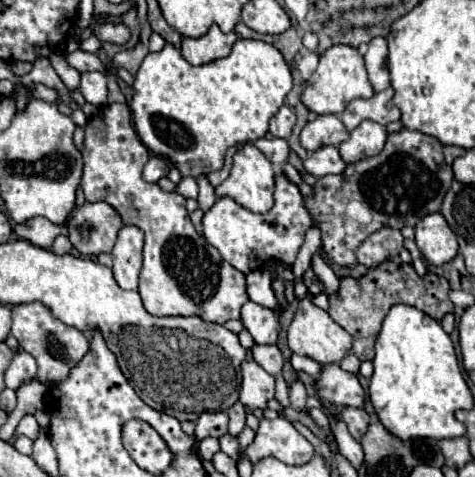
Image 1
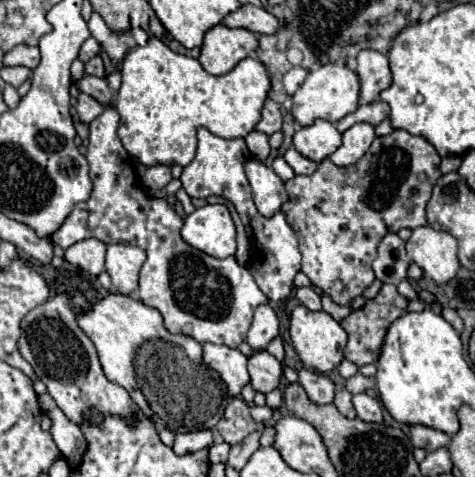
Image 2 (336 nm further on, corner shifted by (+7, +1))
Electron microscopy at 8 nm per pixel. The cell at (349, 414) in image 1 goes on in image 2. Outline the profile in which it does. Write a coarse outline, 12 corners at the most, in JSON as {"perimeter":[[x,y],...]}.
{"perimeter":[[348,390],[336,392],[334,404],[340,414],[356,418],[352,394]]}

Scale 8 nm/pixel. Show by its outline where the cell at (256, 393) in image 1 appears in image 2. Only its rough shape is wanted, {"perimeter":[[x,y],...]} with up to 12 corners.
{"perimeter":[[204,342],[202,360],[232,396],[250,382],[240,350]]}

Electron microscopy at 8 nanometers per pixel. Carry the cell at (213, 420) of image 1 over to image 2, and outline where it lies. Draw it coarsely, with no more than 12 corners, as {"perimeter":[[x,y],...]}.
{"perimeter":[[176,434],[172,450],[178,456],[208,448],[214,434]]}

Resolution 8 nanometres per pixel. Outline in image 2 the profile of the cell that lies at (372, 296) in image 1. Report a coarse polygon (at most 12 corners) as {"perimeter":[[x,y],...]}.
{"perimeter":[[394,284],[340,322],[344,358],[374,364],[408,300]]}

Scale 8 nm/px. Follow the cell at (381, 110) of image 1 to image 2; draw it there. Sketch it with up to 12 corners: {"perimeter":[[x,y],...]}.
{"perimeter":[[382,100],[362,104],[336,124],[340,132],[358,122],[376,126],[388,118],[390,108]]}

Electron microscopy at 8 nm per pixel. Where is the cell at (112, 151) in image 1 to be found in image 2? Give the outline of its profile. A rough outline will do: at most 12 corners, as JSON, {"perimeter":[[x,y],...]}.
{"perimeter":[[118,112],[90,122],[92,196],[52,236],[146,250],[138,298],[172,334],[238,348],[268,298],[126,162]]}

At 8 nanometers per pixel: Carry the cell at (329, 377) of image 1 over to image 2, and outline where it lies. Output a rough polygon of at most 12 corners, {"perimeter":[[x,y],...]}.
{"perimeter":[[368,394],[352,398],[364,422],[384,422],[378,400]]}

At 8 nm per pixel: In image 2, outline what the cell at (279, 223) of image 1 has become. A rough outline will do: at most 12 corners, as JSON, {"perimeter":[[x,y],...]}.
{"perimeter":[[224,204],[196,208],[182,240],[214,258],[234,256],[236,228]]}

